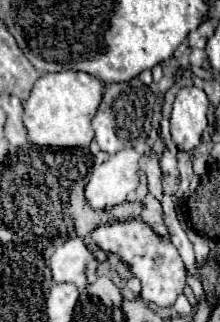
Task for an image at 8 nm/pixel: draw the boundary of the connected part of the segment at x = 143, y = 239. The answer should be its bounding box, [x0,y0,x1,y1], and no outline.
[92,220,186,306]

